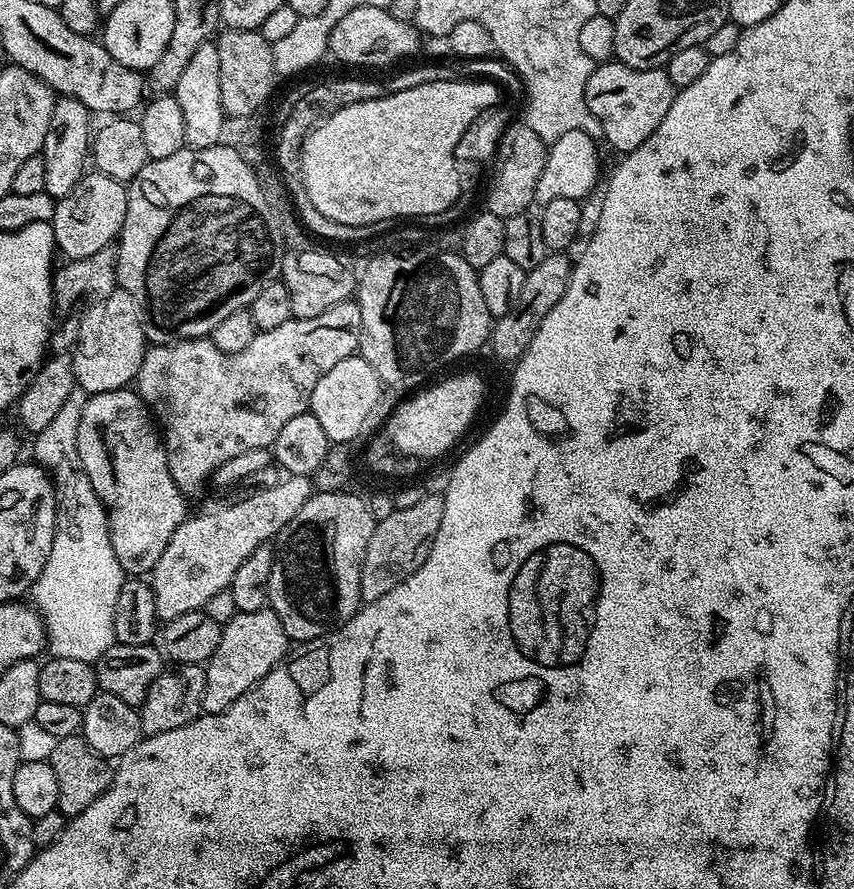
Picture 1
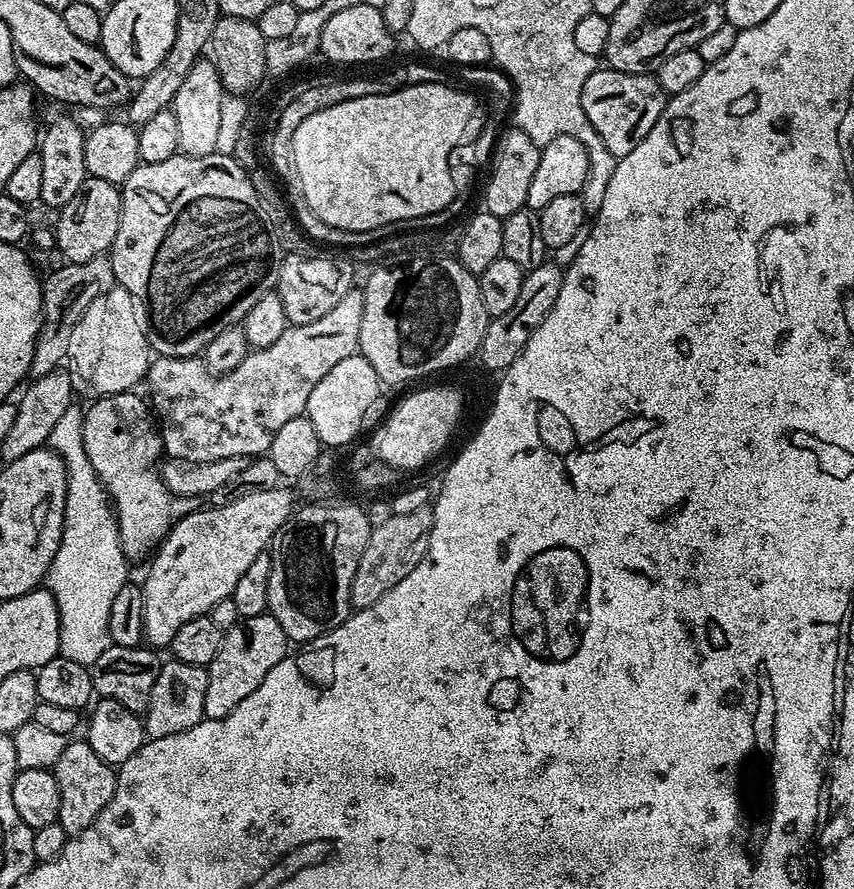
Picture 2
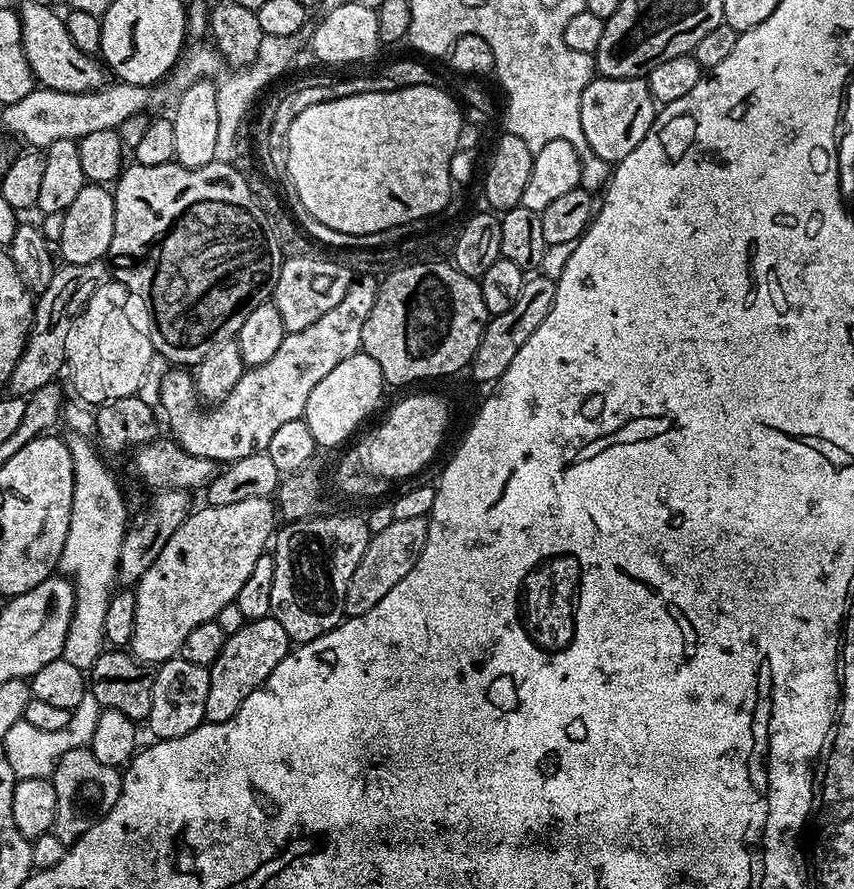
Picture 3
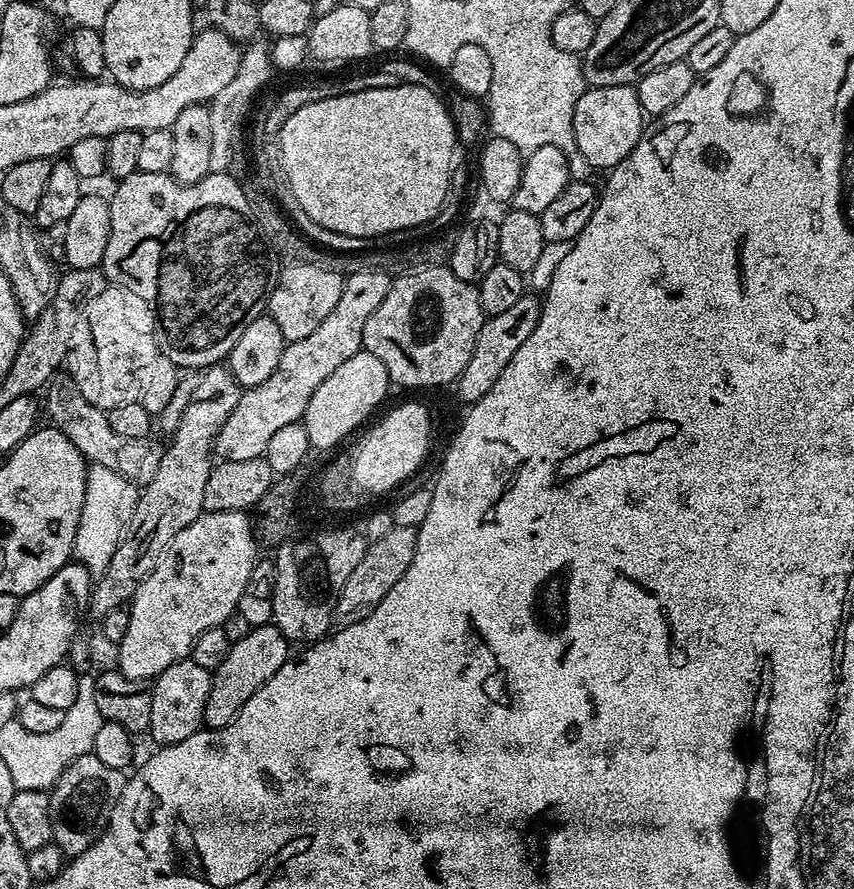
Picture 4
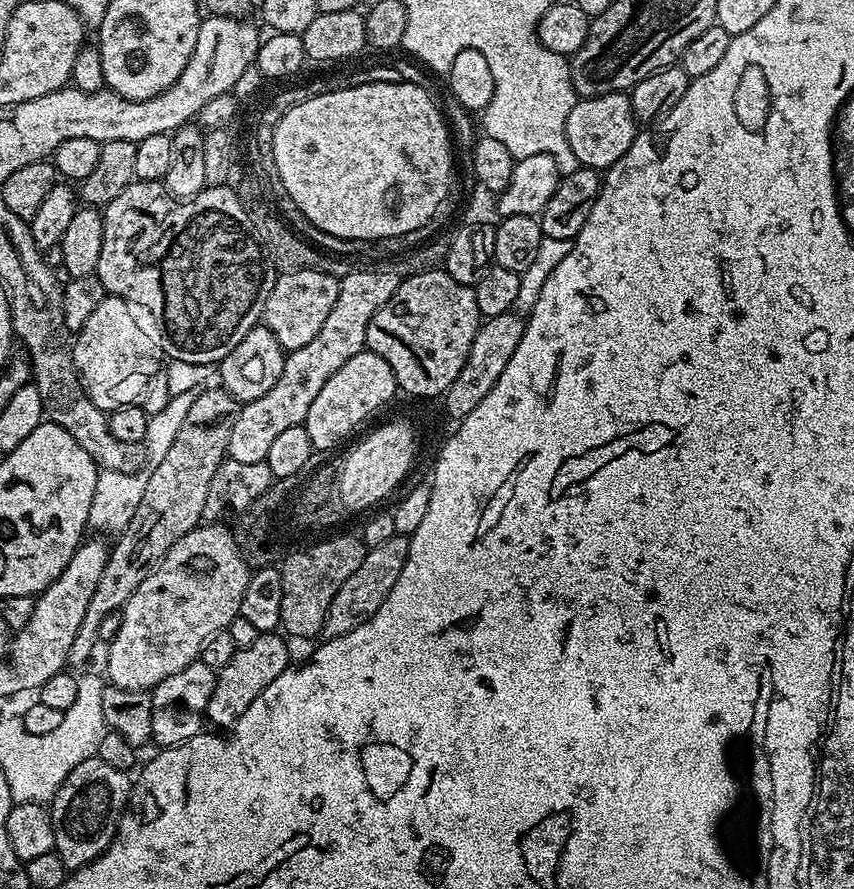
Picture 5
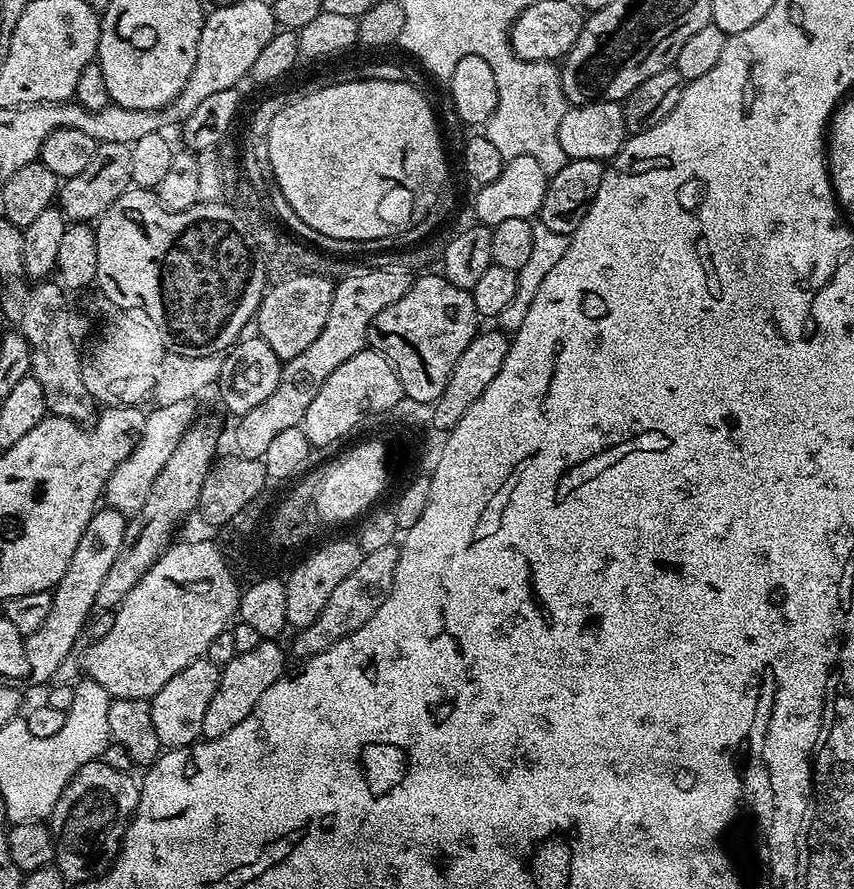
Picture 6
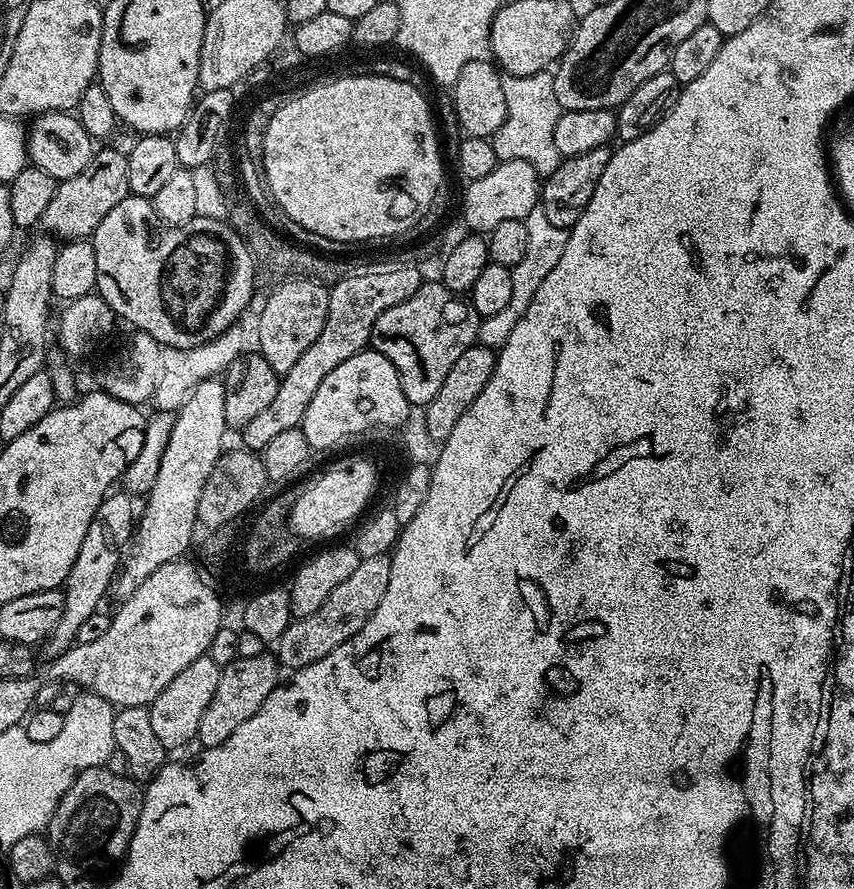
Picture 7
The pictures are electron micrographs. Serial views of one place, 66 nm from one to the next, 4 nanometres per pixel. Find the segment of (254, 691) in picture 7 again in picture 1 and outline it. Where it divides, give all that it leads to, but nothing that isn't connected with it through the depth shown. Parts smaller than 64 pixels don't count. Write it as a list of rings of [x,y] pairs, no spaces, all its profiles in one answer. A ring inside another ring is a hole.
[[[265,606],[262,610],[253,612],[237,612],[234,618],[230,618],[230,622],[222,625],[218,650],[214,650],[204,668],[206,686],[202,694],[203,711],[225,712],[238,698],[242,698],[242,694],[246,694],[259,680],[266,678],[266,674],[270,674],[270,670],[274,670],[276,663],[284,659],[289,651],[290,641],[286,630],[282,630],[282,622],[278,622],[278,614],[274,614],[271,607]]]

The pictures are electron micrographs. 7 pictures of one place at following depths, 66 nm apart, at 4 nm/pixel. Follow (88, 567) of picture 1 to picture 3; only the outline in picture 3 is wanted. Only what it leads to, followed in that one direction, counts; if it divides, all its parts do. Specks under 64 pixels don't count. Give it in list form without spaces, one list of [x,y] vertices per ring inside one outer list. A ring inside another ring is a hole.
[[[75,434],[67,437],[70,458],[74,462],[74,502],[70,510],[70,530],[66,546],[60,555],[59,571],[71,580],[76,589],[76,605],[72,611],[70,630],[62,659],[90,670],[100,653],[105,651],[104,627],[106,606],[117,587],[116,571],[124,533],[129,527],[128,504],[116,476],[104,465],[104,460],[92,449],[93,441]]]

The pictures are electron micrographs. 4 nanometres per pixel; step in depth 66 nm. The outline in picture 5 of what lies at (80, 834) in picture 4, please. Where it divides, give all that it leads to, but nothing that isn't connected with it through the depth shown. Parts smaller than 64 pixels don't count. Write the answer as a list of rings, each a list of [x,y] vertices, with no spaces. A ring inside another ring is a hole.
[[[98,758],[83,760],[78,766],[74,766],[74,770],[70,770],[70,774],[50,801],[56,843],[55,852],[62,858],[65,869],[75,870],[94,862],[112,845],[112,839],[116,836],[116,827],[120,825],[120,818],[128,806],[132,786],[133,781],[129,773],[114,770],[114,766],[106,766],[106,762]]]

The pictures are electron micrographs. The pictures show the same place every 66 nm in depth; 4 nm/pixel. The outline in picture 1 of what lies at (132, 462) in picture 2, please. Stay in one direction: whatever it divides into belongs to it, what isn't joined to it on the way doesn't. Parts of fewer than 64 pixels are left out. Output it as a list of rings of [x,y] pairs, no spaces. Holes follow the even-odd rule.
[[[126,387],[89,395],[82,406],[82,418],[78,418],[78,458],[86,470],[86,478],[90,478],[90,486],[94,486],[94,494],[98,494],[108,512],[110,542],[122,570],[132,578],[147,577],[190,509],[184,501],[187,500],[185,493],[170,474],[161,433],[139,392]]]

